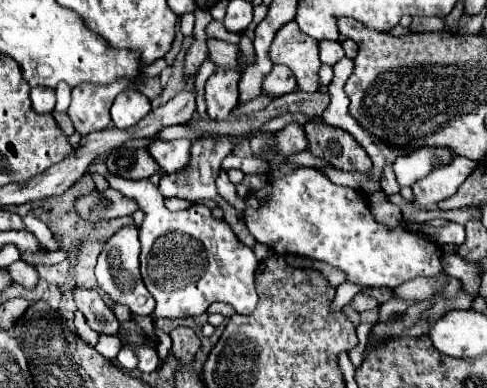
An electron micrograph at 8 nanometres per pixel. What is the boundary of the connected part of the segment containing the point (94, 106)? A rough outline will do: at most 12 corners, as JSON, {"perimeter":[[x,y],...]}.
{"perimeter":[[123,84],[73,88],[67,110],[85,136],[111,126]]}

